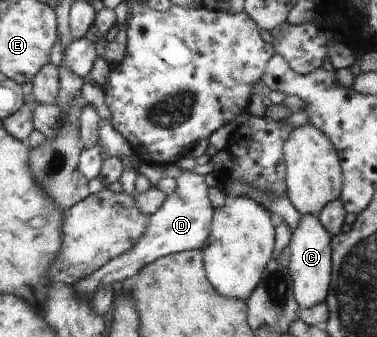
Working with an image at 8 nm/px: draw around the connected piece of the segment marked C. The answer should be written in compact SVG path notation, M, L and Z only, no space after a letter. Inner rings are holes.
M313 214L303 216L299 227L290 239L291 258L288 270L295 283L295 296L303 312L325 302L332 283L332 234L321 225L320 218Z

